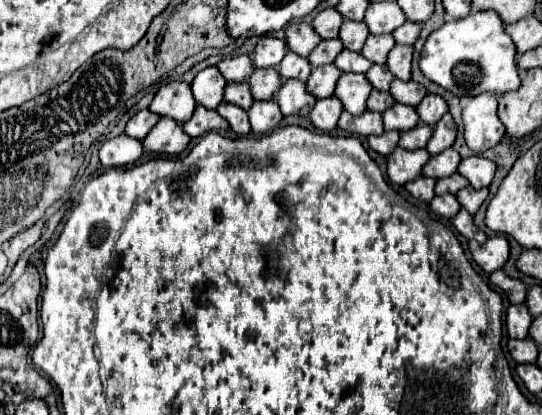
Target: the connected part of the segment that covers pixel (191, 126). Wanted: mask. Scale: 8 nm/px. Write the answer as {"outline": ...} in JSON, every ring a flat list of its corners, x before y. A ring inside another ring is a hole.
{"outline":[[197,106,191,120,187,120,183,124,183,130,191,138,199,138,199,136,203,136,203,134,207,134,211,130,227,130,227,128,229,128,227,120,223,120,217,110,207,110,203,106]]}

